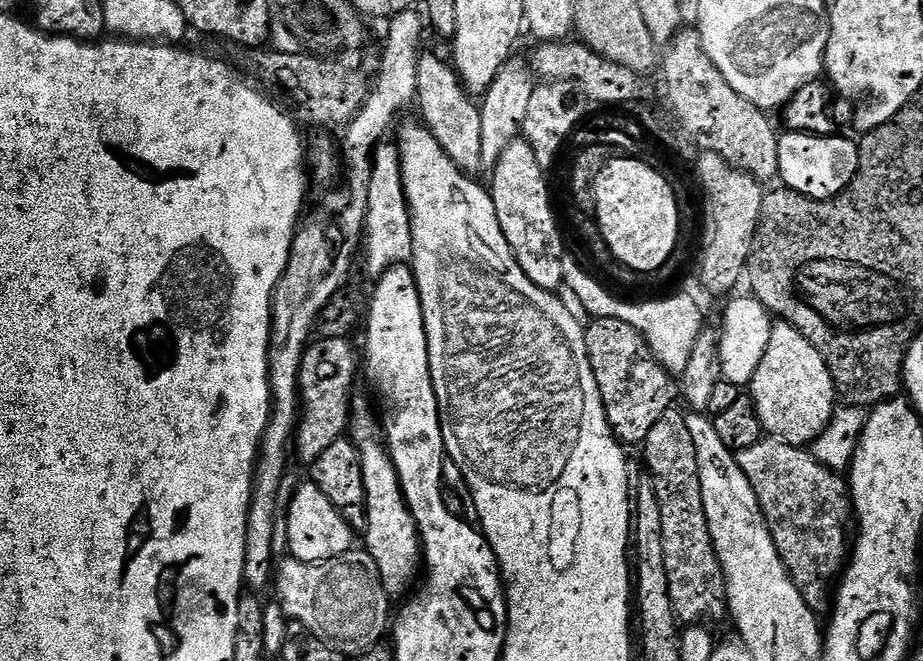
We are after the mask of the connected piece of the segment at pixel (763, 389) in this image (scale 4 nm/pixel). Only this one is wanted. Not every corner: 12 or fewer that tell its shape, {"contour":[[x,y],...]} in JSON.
{"contour":[[773,323],[750,385],[761,429],[811,445],[836,383],[792,324]]}

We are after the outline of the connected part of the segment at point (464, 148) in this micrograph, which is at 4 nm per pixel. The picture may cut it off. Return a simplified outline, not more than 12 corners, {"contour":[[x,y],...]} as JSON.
{"contour":[[425,51],[422,122],[466,174],[483,173],[481,105]]}

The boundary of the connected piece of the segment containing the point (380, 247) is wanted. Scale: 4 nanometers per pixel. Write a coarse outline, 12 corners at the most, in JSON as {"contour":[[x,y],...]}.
{"contour":[[399,147],[373,151],[364,255],[371,279],[411,261]]}

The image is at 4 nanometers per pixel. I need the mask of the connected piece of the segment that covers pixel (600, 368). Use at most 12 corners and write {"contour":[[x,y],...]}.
{"contour":[[622,320],[585,327],[613,435],[641,445],[681,385]]}

